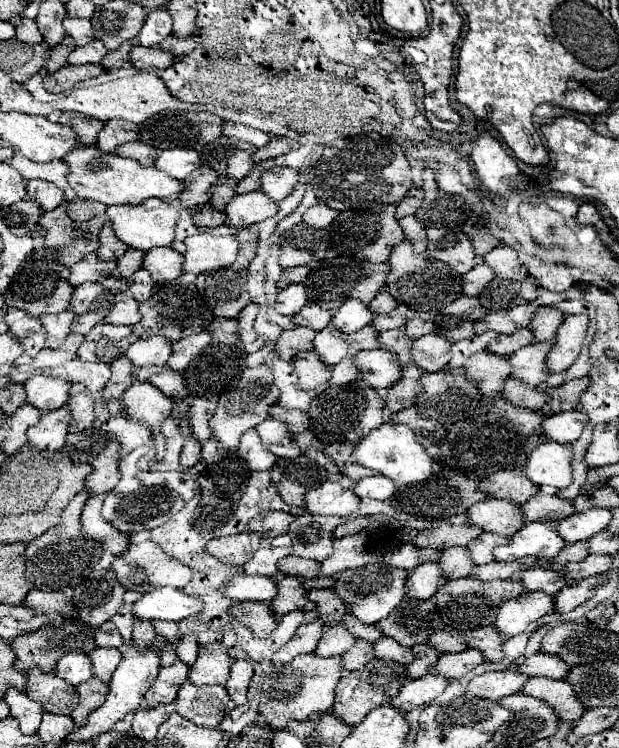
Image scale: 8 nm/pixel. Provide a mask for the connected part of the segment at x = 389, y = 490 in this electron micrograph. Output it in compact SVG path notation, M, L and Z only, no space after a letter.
M370 476L370 478L358 480L350 490L360 500L364 500L364 498L370 498L370 500L390 500L398 488L396 488L396 484L390 478Z

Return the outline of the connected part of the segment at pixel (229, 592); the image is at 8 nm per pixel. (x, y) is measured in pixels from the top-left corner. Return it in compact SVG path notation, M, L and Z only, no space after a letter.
M236 576L222 592L236 602L270 602L276 596L276 582L268 576Z

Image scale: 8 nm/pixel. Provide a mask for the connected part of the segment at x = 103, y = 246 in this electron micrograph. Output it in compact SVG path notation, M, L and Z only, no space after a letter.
M106 224L102 230L100 230L100 236L98 236L98 250L96 250L96 256L100 260L116 260L120 258L128 246L124 242L120 242L116 236L114 236L114 230L110 224Z

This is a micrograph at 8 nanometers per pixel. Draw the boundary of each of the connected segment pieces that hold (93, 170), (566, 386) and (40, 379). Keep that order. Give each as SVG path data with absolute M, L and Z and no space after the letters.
M78 146L72 154L64 156L64 164L68 166L66 180L76 190L78 198L96 200L102 204L140 204L148 198L176 198L184 184L164 174L158 168L140 166L136 160L120 158L116 154L100 152L96 146Z
M578 378L578 380L570 380L564 382L558 388L552 388L552 392L548 392L548 408L556 414L556 412L564 412L564 410L572 410L576 408L576 404L580 402L580 392L584 392L584 388L588 378Z
M34 376L26 384L26 402L36 406L40 412L62 408L68 400L70 384L64 380L54 380L48 376Z

